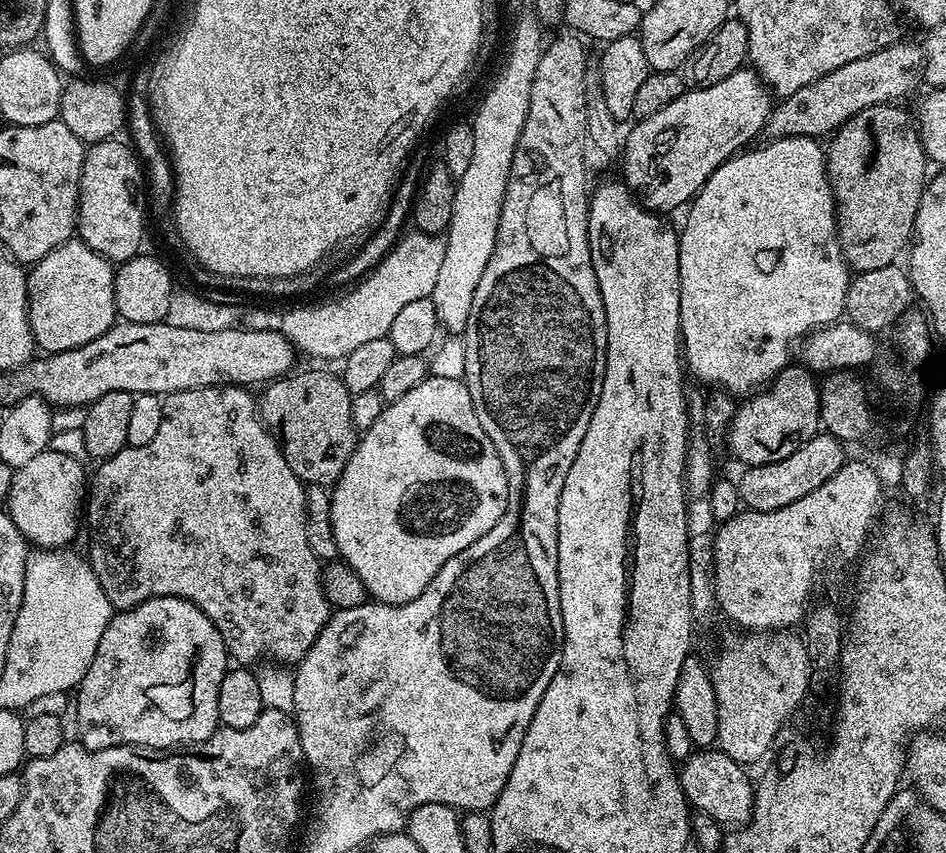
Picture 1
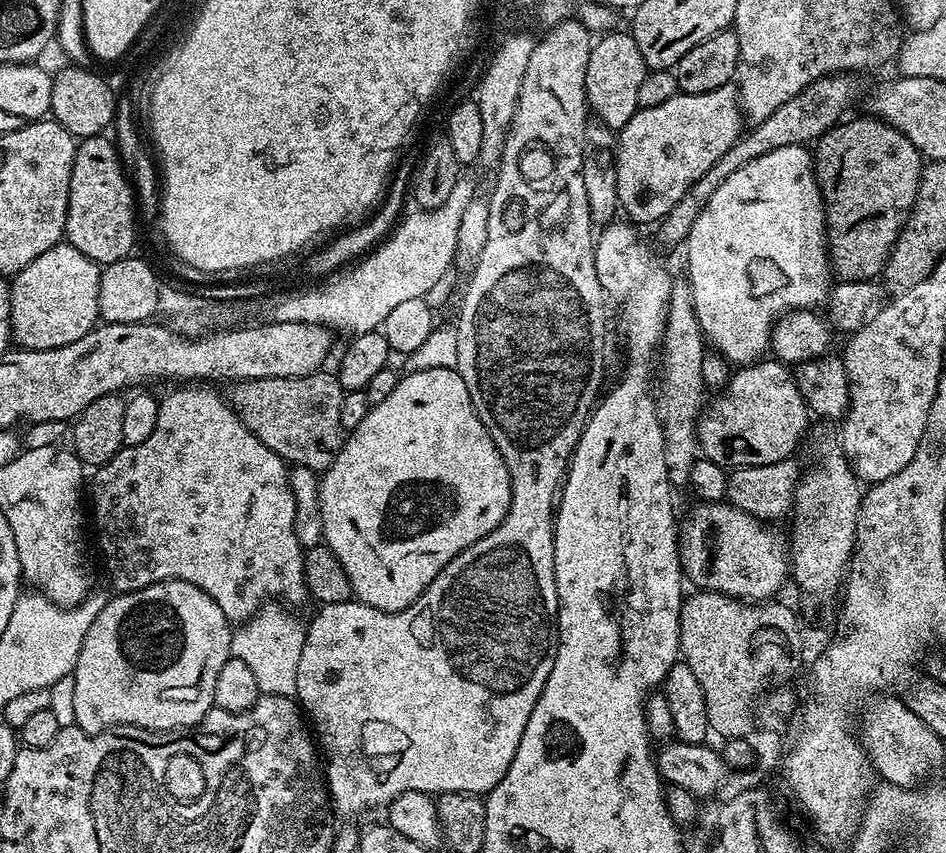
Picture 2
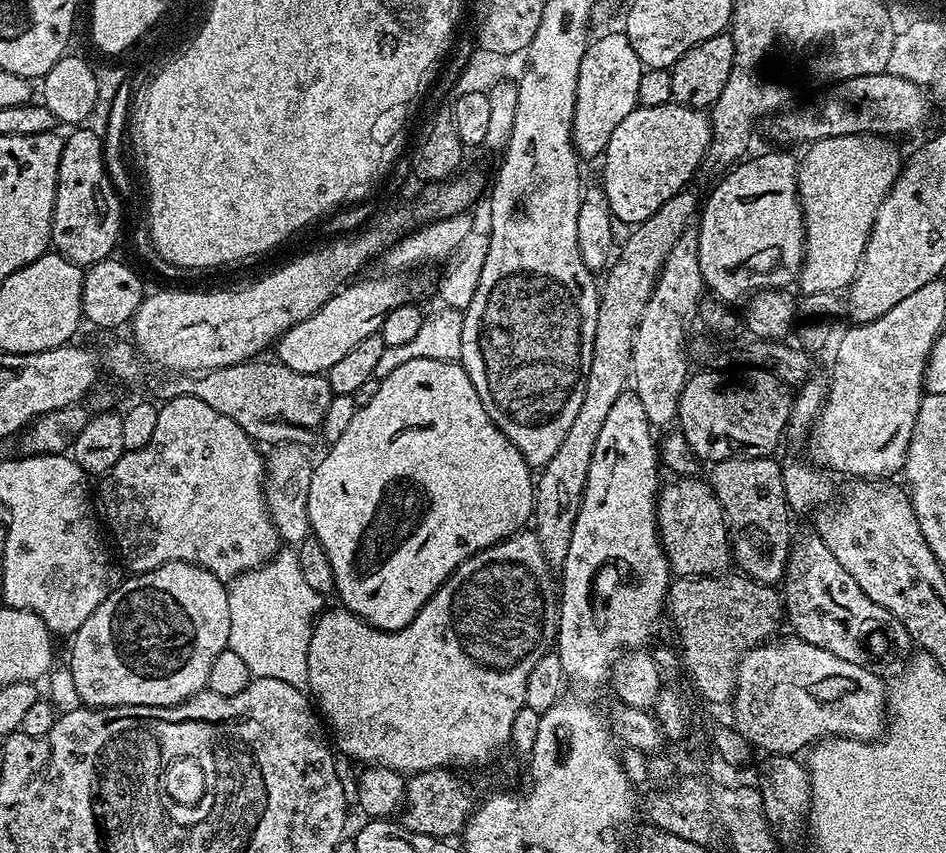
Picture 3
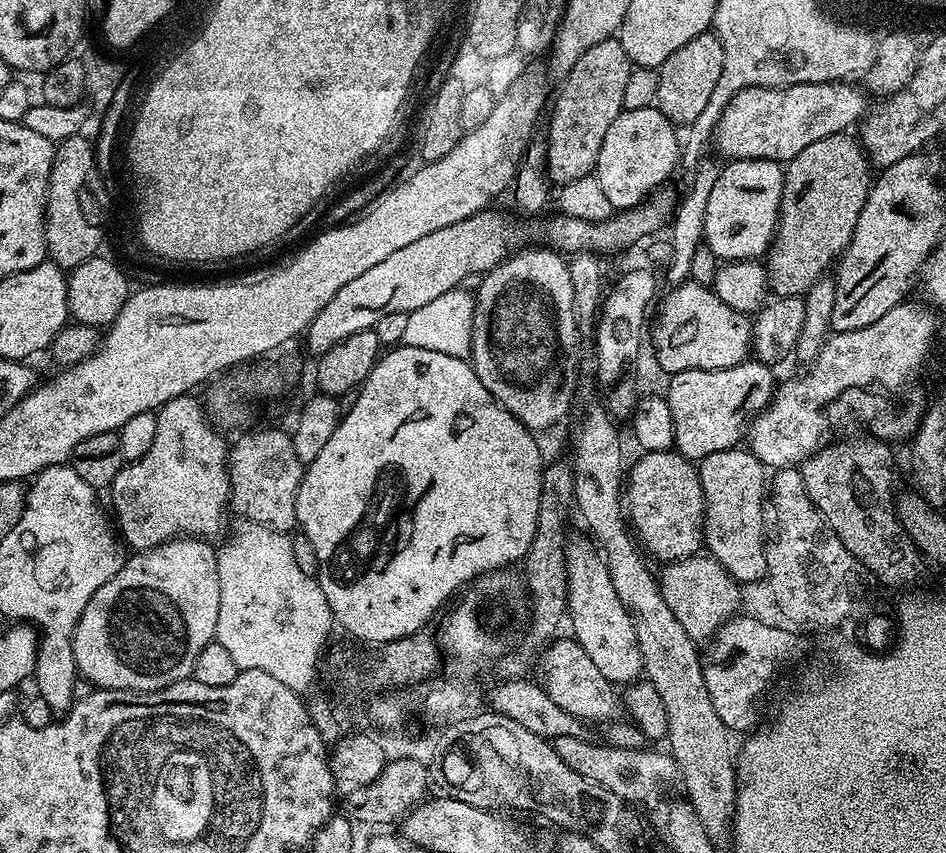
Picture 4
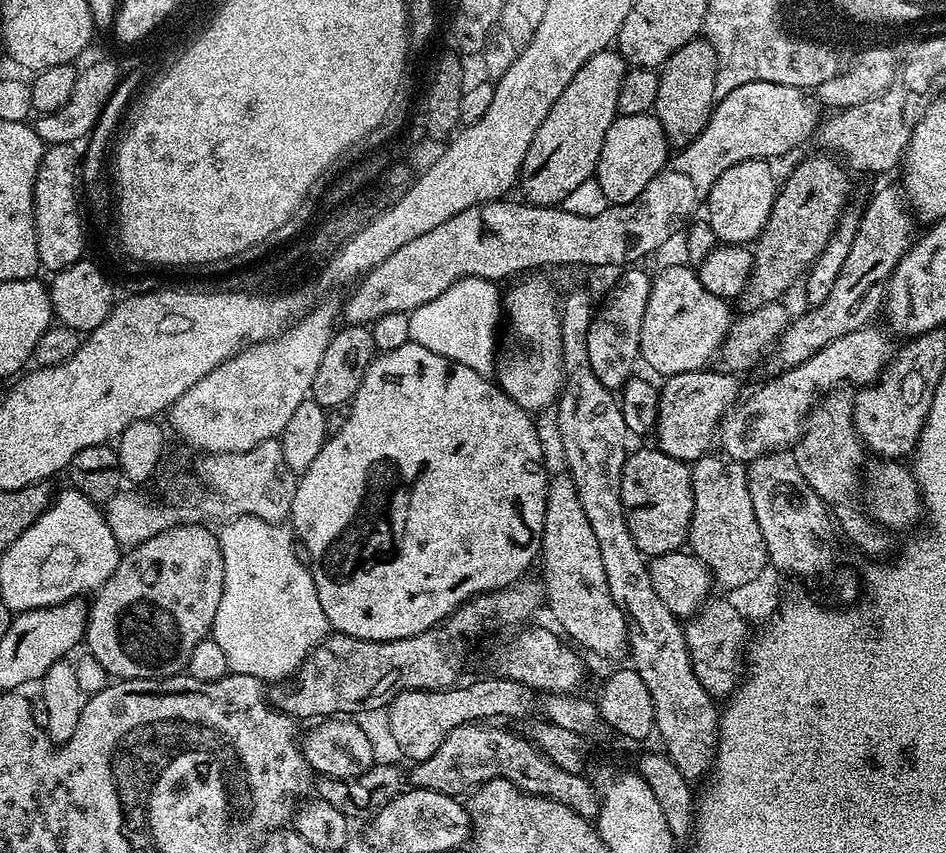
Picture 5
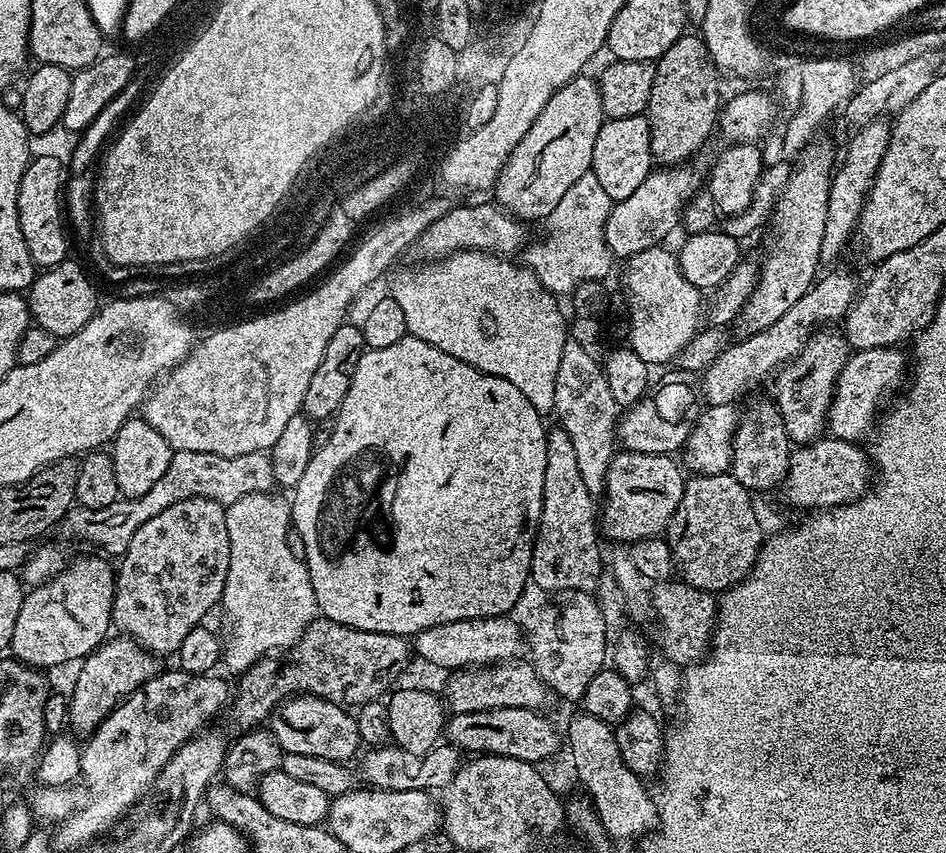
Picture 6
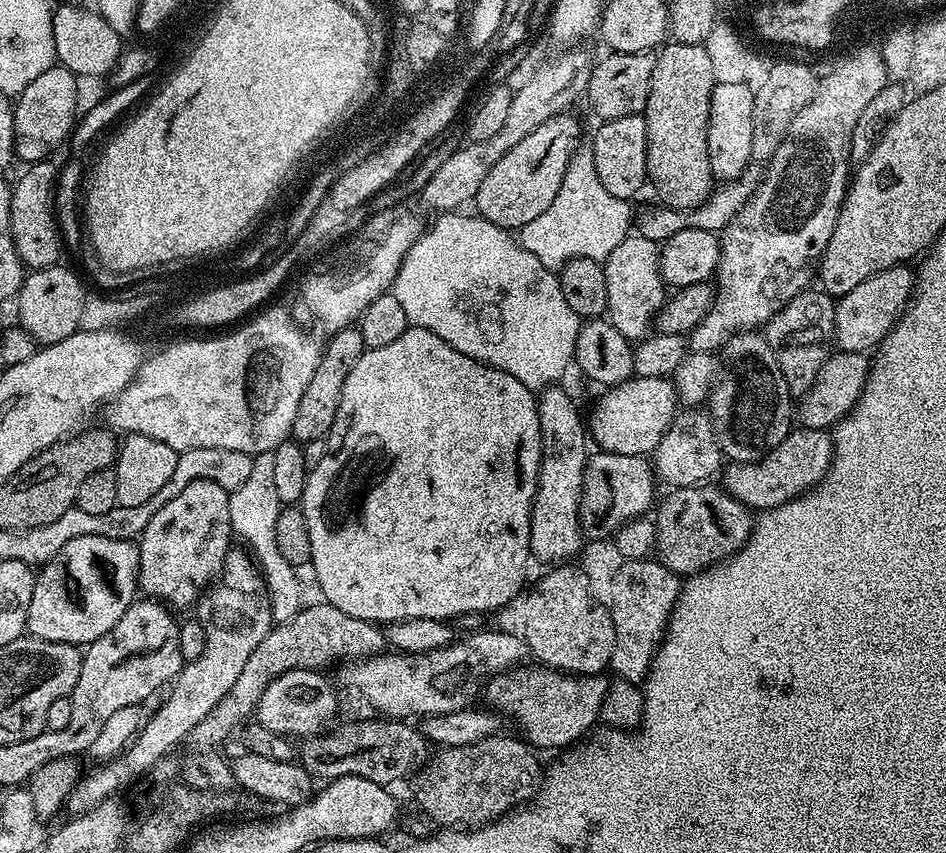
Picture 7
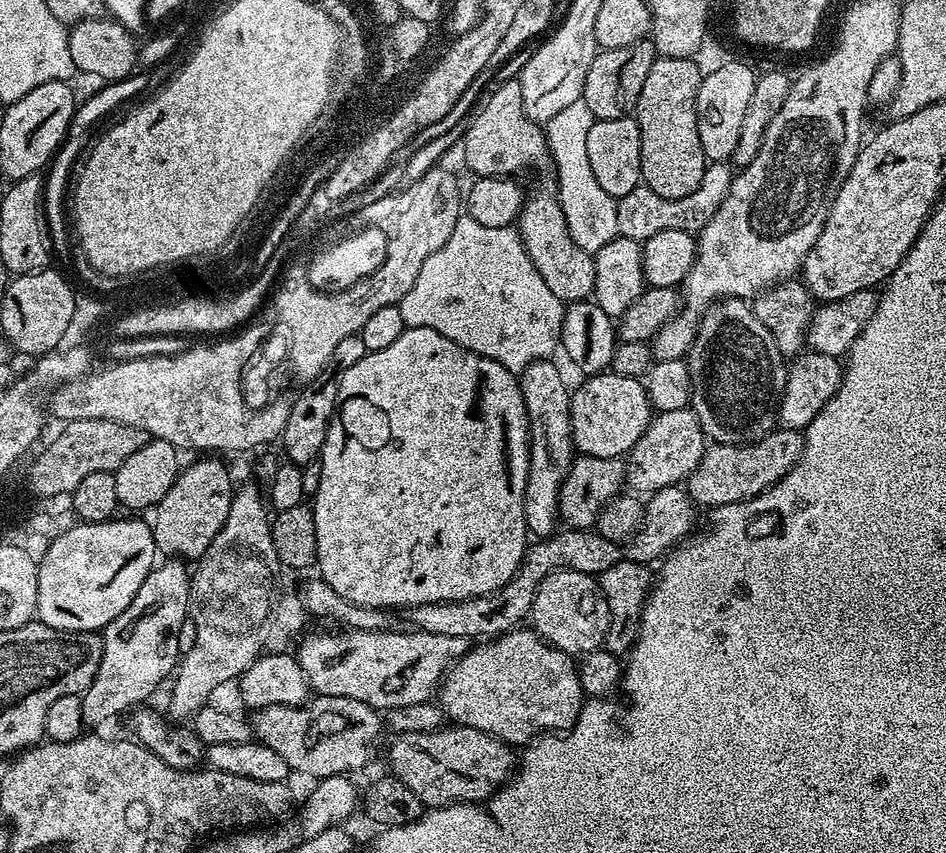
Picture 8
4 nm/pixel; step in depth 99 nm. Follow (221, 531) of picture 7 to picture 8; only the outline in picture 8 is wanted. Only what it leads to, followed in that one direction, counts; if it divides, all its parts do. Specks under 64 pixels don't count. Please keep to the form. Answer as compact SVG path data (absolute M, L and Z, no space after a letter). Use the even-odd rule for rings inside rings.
M220 458L200 459L204 460L196 460L181 471L166 498L162 498L162 502L151 513L156 551L165 557L183 558L188 562L200 558L214 541L215 535L222 530L230 511L234 483L227 466L216 460Z

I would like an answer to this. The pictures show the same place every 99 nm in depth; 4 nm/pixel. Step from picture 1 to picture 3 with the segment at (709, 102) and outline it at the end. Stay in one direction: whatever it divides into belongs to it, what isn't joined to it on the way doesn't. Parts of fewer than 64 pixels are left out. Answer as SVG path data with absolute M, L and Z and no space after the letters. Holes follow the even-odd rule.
M669 102L662 106L637 107L622 122L618 122L614 134L610 134L610 142L604 147L604 181L602 187L606 194L608 208L613 217L627 226L635 226L646 222L662 202L674 198L674 194L685 191L689 187L688 179L705 161L708 147L712 141L712 122L707 111L699 108L688 108L685 104Z

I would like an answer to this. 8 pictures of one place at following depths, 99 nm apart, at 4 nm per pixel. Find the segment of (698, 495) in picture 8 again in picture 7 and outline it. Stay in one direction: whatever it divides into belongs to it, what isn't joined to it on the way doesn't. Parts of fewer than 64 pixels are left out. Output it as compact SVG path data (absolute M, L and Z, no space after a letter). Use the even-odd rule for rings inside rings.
M793 427L778 447L771 448L759 460L750 464L729 463L722 472L722 487L752 510L782 506L811 490L832 467L832 441L833 437L825 429Z

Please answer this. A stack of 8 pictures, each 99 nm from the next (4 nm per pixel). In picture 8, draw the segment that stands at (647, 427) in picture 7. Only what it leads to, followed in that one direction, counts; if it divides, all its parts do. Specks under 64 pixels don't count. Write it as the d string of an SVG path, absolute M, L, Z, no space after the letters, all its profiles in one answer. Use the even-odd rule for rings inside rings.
M611 370L587 377L582 386L571 389L570 395L572 442L575 451L581 456L611 460L627 457L634 442L642 438L654 415L645 381L634 376L623 376Z

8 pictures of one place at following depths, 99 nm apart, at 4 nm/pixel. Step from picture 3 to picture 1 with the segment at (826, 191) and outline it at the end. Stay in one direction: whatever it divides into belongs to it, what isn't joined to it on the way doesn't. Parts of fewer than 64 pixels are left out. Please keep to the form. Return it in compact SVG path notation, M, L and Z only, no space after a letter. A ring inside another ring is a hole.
M895 103L870 106L831 133L826 144L828 181L832 183L832 196L836 199L836 233L844 260L856 274L882 270L882 266L890 266L901 259L900 251L903 253L909 247L913 237L915 215L930 176L930 161L924 153L913 113L900 107L904 106Z

